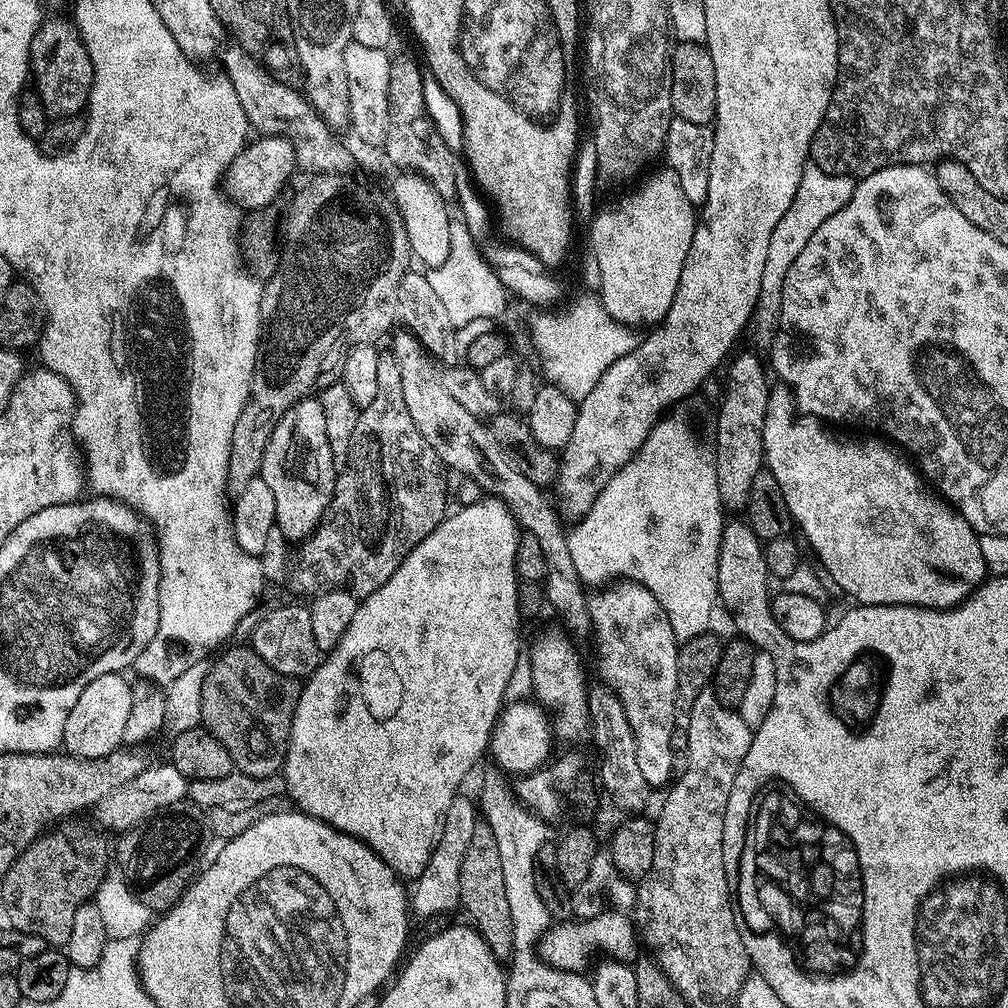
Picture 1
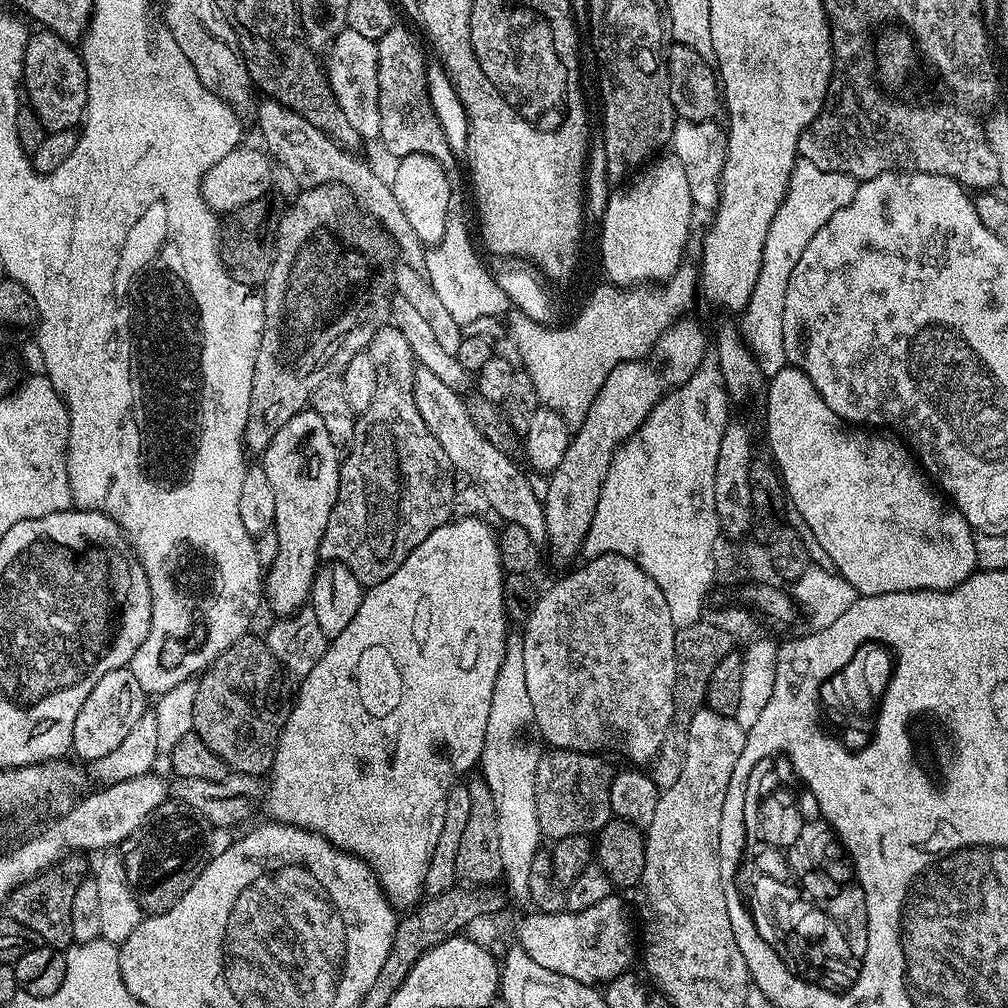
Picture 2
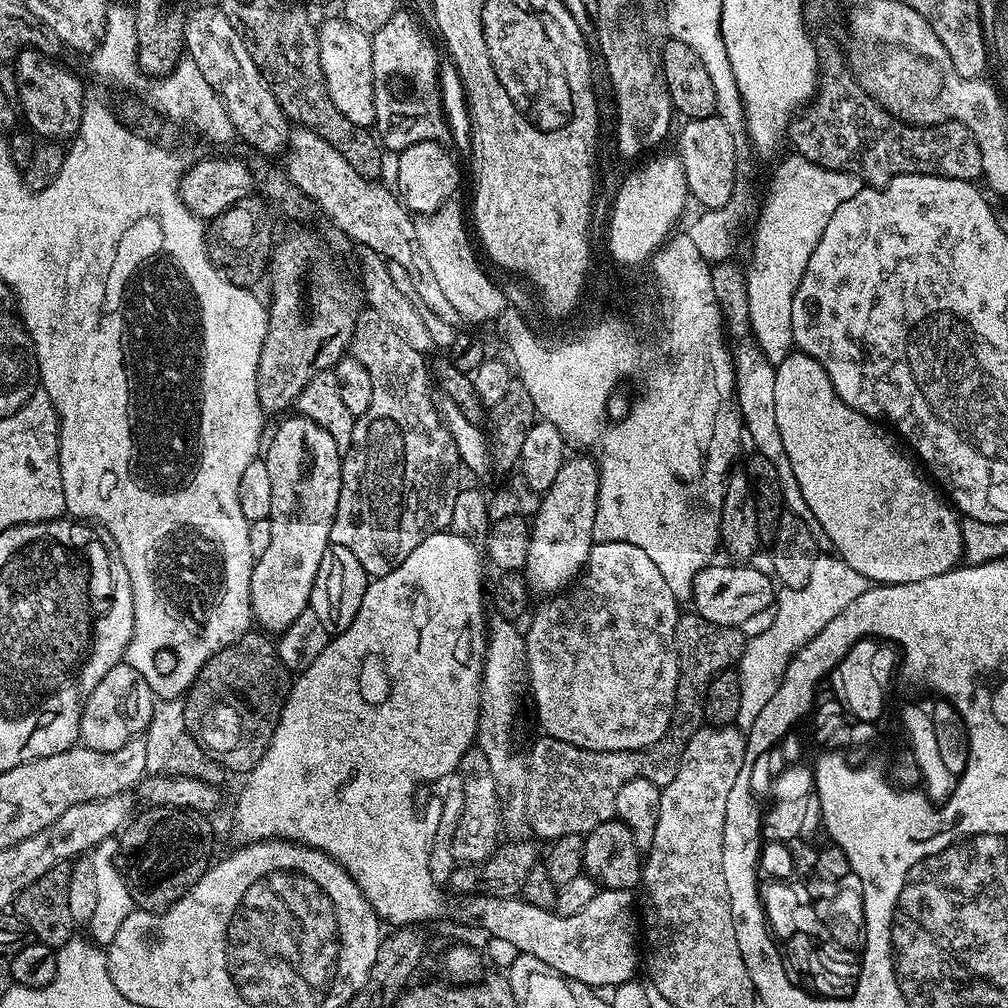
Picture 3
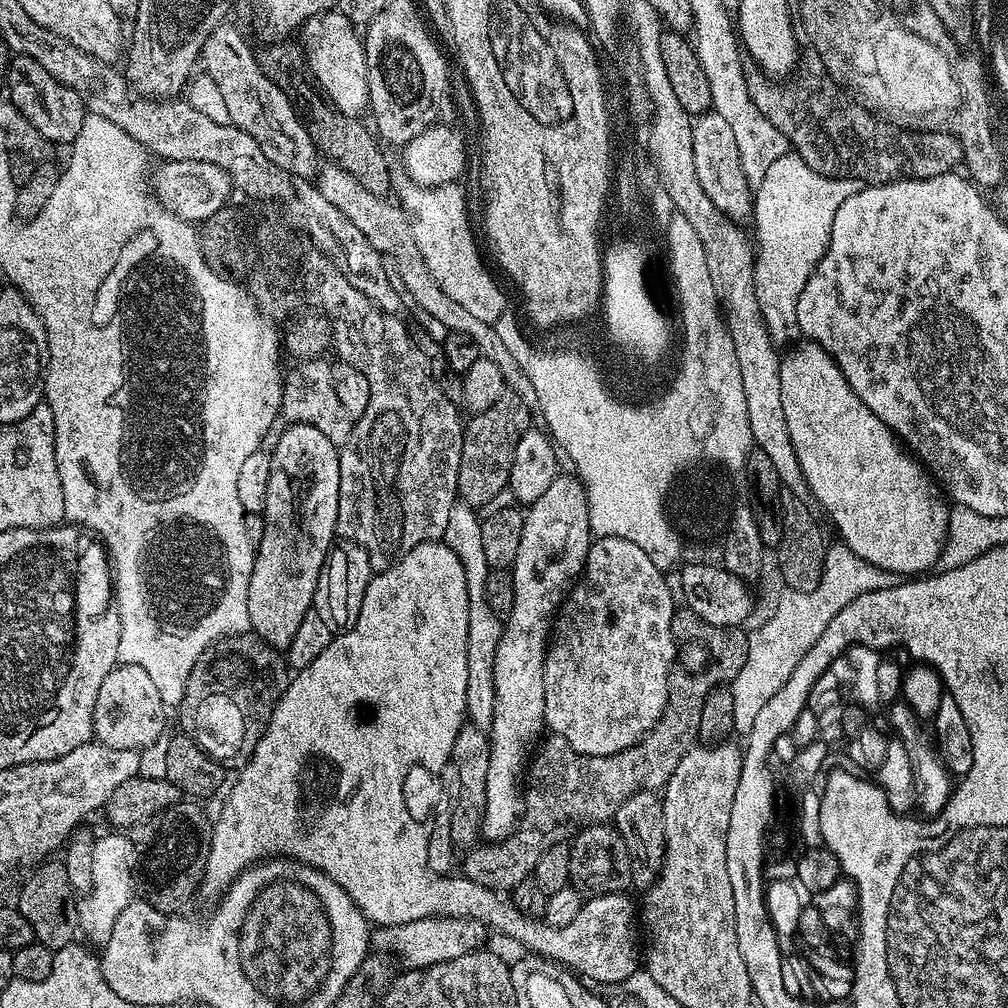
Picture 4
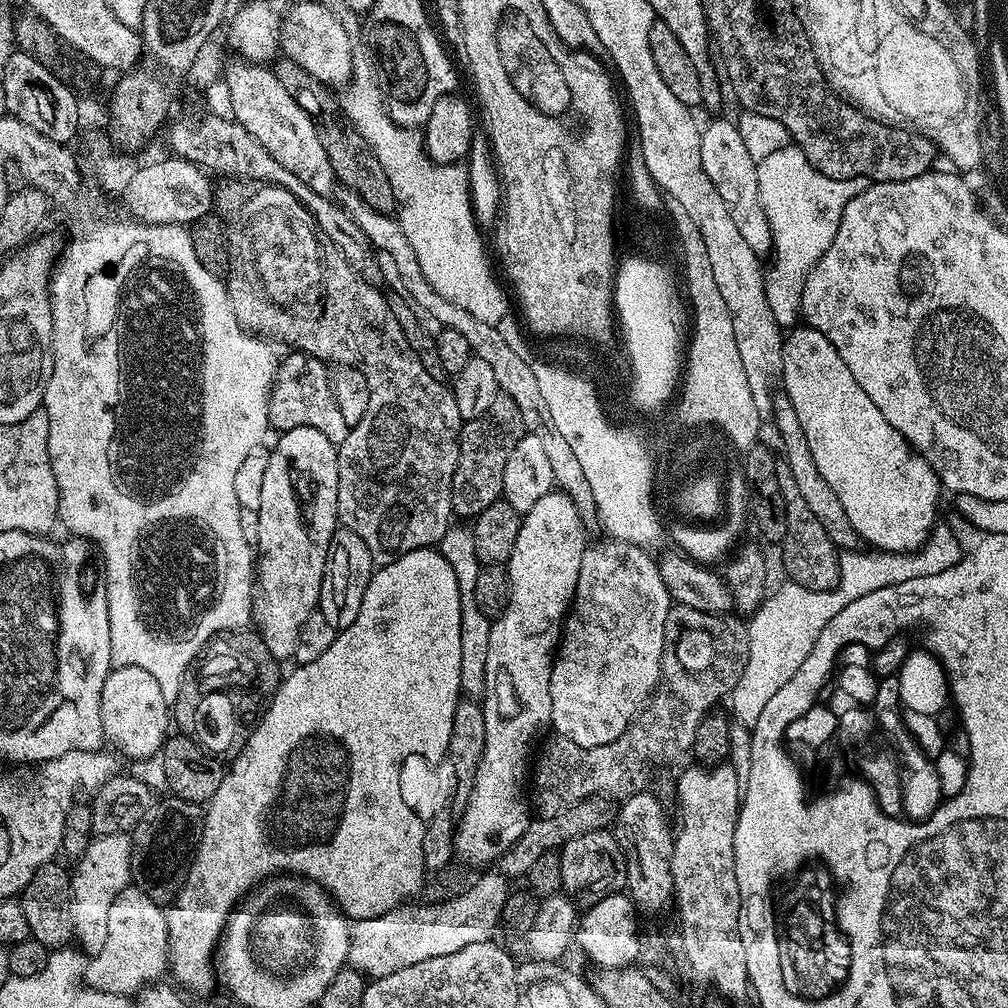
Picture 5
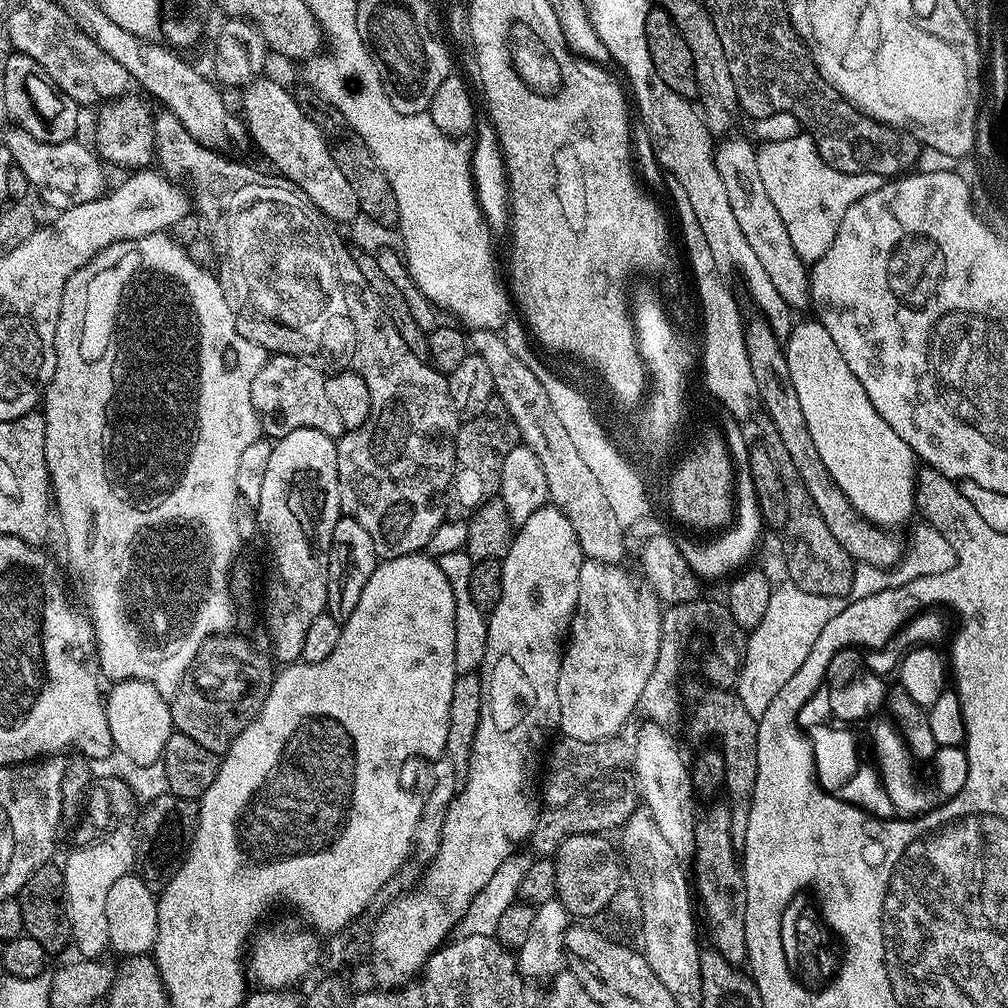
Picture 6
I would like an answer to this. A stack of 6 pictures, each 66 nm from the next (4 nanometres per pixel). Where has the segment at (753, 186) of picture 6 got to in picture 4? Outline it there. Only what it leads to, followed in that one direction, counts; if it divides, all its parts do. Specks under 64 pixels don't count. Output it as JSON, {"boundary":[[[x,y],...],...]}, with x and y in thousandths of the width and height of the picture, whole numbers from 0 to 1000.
{"boundary":[[[707,109],[698,112],[697,115],[689,116],[687,124],[687,145],[688,151],[688,173],[692,175],[692,181],[696,181],[696,188],[700,188],[700,196],[708,200],[708,204],[713,208],[715,215],[723,216],[728,220],[735,220],[745,213],[748,201],[747,188],[743,187],[740,174],[736,171],[735,158],[732,155],[731,142],[728,141],[727,130],[724,129],[723,122]]]}

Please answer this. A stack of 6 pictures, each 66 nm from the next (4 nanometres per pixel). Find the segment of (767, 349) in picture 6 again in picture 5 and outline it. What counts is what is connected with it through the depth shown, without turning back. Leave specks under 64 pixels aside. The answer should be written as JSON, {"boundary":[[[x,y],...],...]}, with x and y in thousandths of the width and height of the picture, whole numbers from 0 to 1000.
{"boundary":[[[767,392],[765,414],[768,418],[770,417],[770,427],[774,431],[775,438],[778,439],[776,454],[784,462],[784,470],[788,470],[788,478],[792,482],[792,487],[796,489],[800,502],[804,502],[808,514],[812,514],[812,518],[815,518],[815,526],[819,526],[819,530],[829,540],[830,545],[848,545],[851,540],[849,527],[843,522],[843,518],[839,514],[839,506],[835,506],[831,492],[827,490],[827,486],[823,486],[821,479],[812,470],[812,466],[808,462],[808,454],[804,450],[804,442],[796,431],[796,421],[792,419],[792,411],[782,393]]]}

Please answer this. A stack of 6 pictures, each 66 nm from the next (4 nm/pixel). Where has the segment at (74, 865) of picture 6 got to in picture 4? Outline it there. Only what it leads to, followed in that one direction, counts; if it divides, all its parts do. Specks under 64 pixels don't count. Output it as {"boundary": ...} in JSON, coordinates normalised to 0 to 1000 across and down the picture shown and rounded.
{"boundary":[[[115,823],[108,826],[108,829],[100,828],[95,833],[92,878],[78,894],[75,903],[78,924],[88,938],[102,938],[109,935],[109,927],[113,927],[113,915],[117,915],[117,907],[121,907],[121,903],[133,892],[133,842],[130,832]]]}

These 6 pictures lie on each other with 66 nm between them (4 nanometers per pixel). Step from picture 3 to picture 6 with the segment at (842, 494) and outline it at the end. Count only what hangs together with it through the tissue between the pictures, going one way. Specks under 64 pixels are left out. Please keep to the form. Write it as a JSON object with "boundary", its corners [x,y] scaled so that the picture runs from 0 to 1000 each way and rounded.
{"boundary":[[[803,315],[793,321],[787,320],[785,329],[780,334],[780,344],[778,346],[778,354],[782,360],[784,367],[784,379],[788,383],[788,391],[792,391],[792,400],[796,403],[796,415],[800,415],[800,427],[804,427],[804,435],[808,435],[808,446],[812,446],[812,454],[815,458],[815,462],[819,462],[819,466],[824,470],[825,476],[835,486],[835,490],[839,490],[839,494],[847,502],[847,506],[857,515],[862,516],[864,520],[878,526],[893,526],[897,519],[904,514],[905,508],[910,507],[909,502],[909,477],[911,475],[911,453],[905,444],[895,438],[895,435],[891,435],[891,431],[887,431],[887,427],[883,427],[883,422],[879,420],[879,415],[875,415],[875,411],[871,411],[871,407],[867,407],[867,399],[863,399],[863,395],[859,391],[859,387],[855,387],[855,379],[851,379],[851,375],[847,375],[847,367],[843,367],[843,363],[839,363],[839,355],[835,355],[835,347],[831,347],[831,342],[827,340],[827,335],[823,335],[819,323],[815,323],[813,317]]]}

